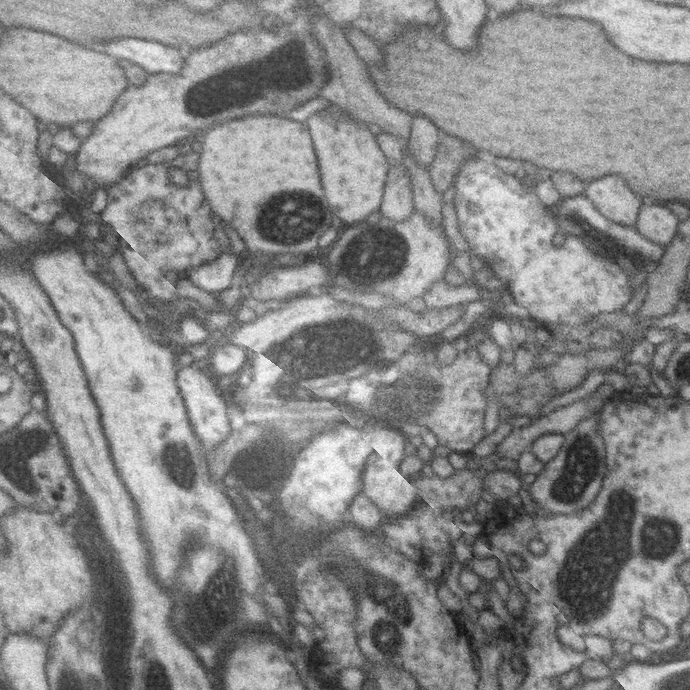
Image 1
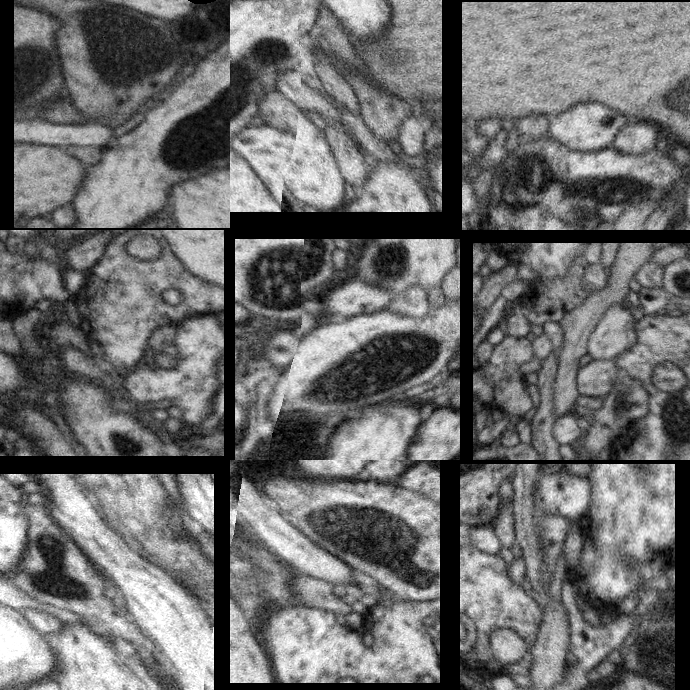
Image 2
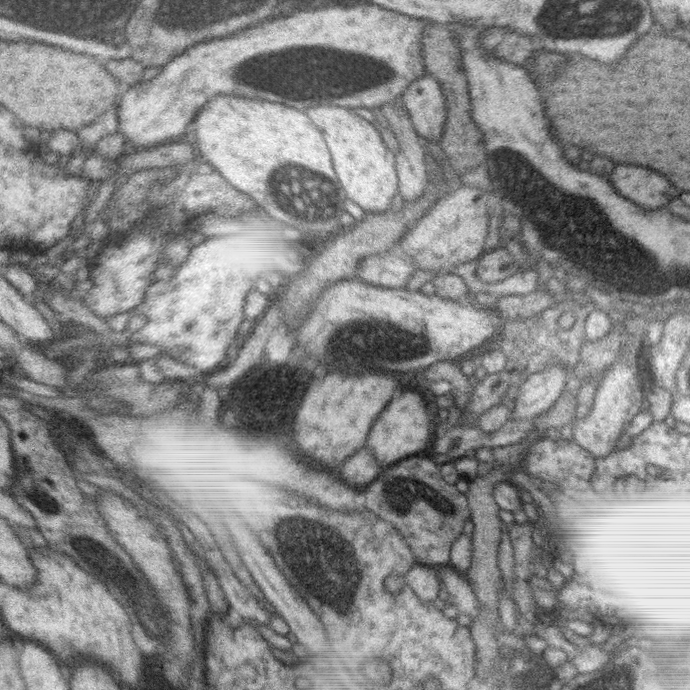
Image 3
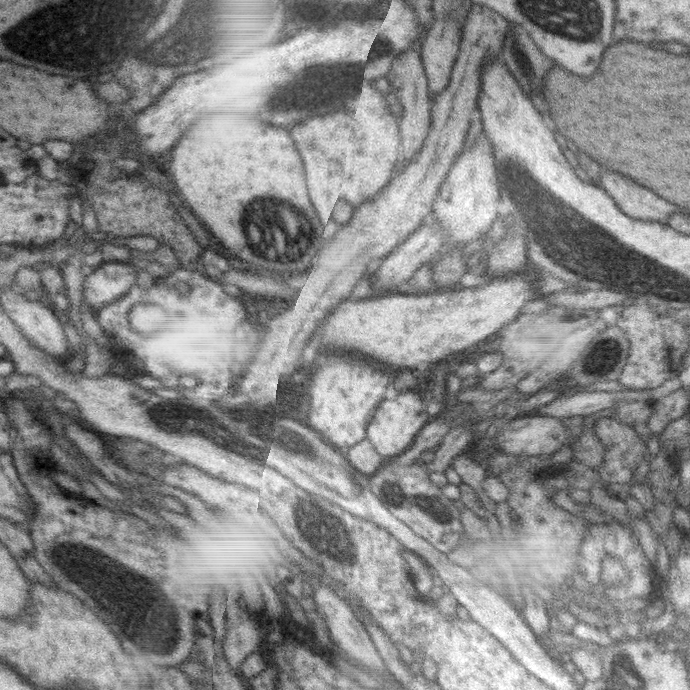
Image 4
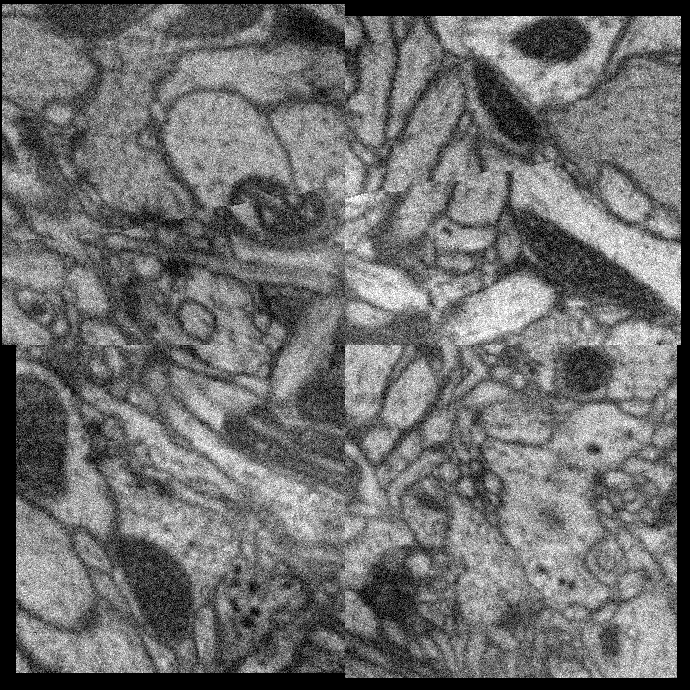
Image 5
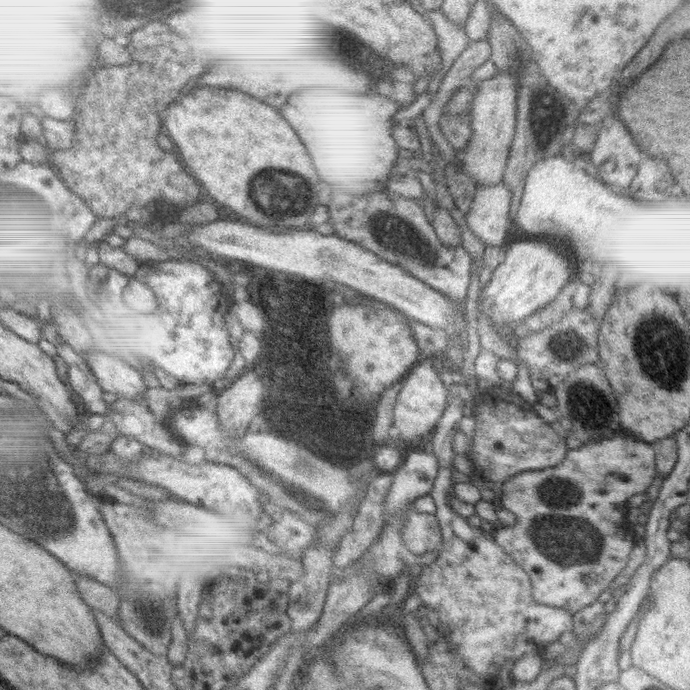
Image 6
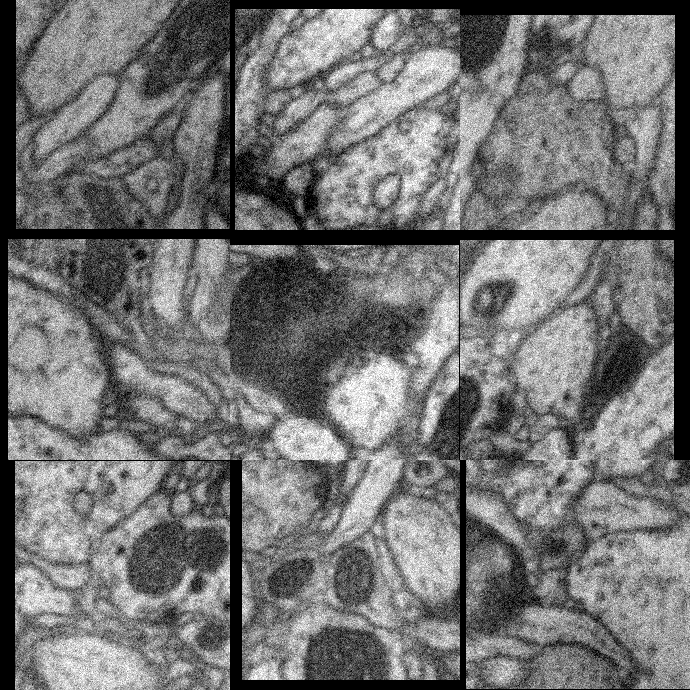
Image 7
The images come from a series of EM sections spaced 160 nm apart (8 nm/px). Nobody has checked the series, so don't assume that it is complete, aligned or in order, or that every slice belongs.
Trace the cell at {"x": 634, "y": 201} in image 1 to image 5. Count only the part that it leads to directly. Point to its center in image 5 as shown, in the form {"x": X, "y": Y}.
{"x": 630, "y": 205}

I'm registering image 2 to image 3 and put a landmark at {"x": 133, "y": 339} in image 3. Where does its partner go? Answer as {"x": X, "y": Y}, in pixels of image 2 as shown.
{"x": 141, "y": 403}

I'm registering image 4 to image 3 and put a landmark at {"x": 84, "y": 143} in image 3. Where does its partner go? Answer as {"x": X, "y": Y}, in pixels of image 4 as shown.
{"x": 80, "y": 158}

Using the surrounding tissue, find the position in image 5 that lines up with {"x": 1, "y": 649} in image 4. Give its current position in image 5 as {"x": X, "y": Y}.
{"x": 43, "y": 636}

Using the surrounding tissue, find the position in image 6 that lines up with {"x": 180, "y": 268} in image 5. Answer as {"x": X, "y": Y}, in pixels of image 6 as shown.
{"x": 160, "y": 266}

